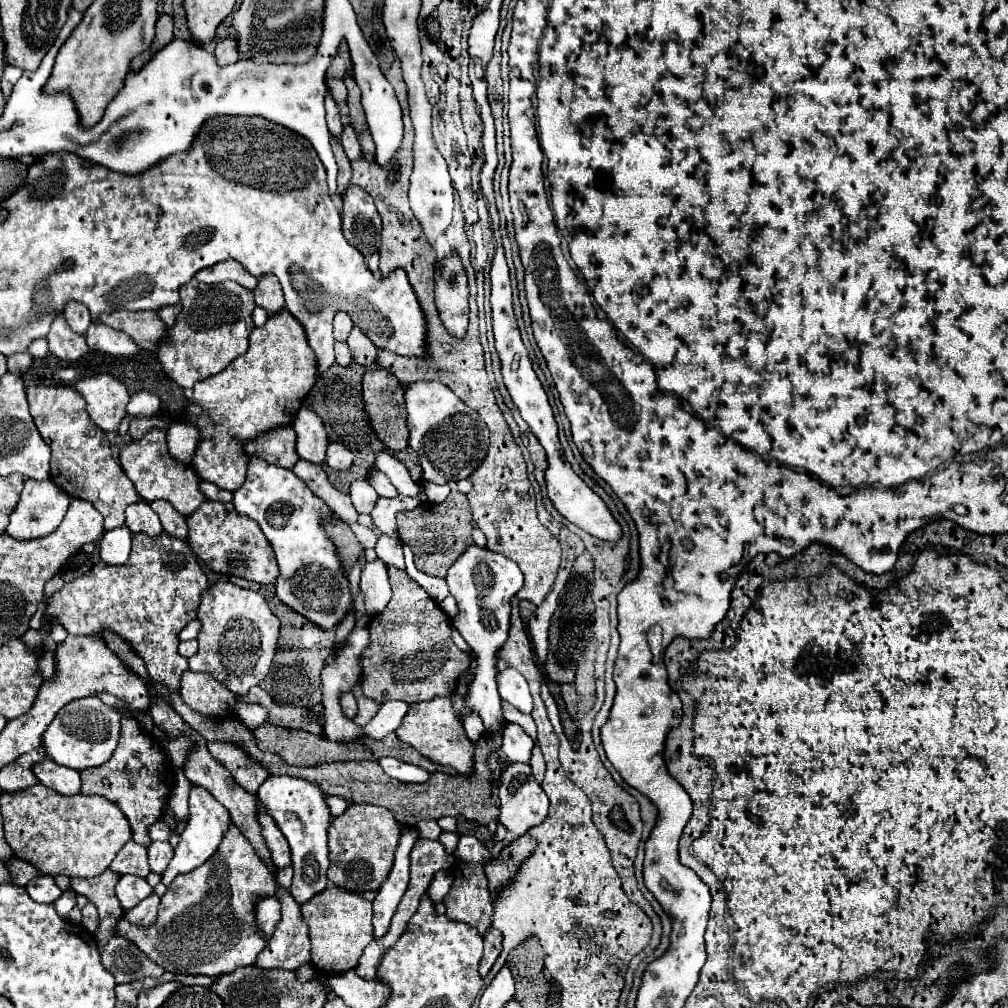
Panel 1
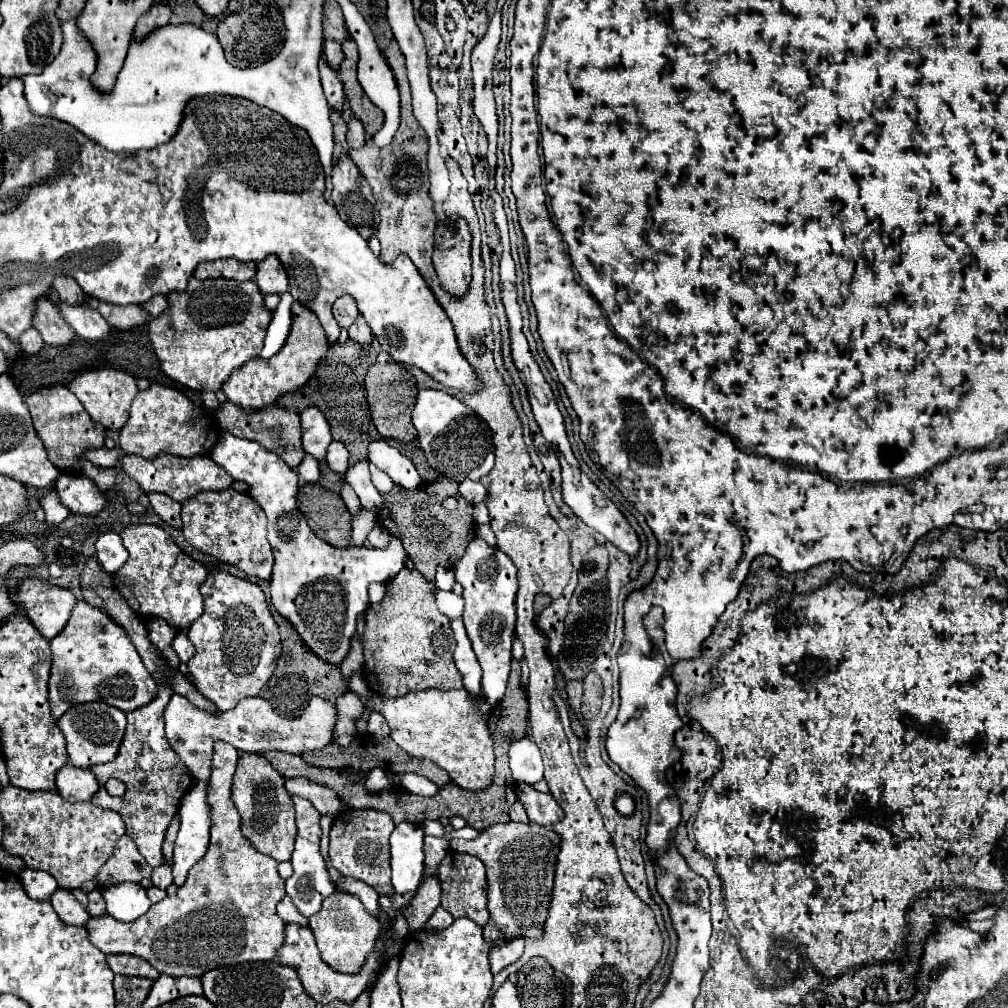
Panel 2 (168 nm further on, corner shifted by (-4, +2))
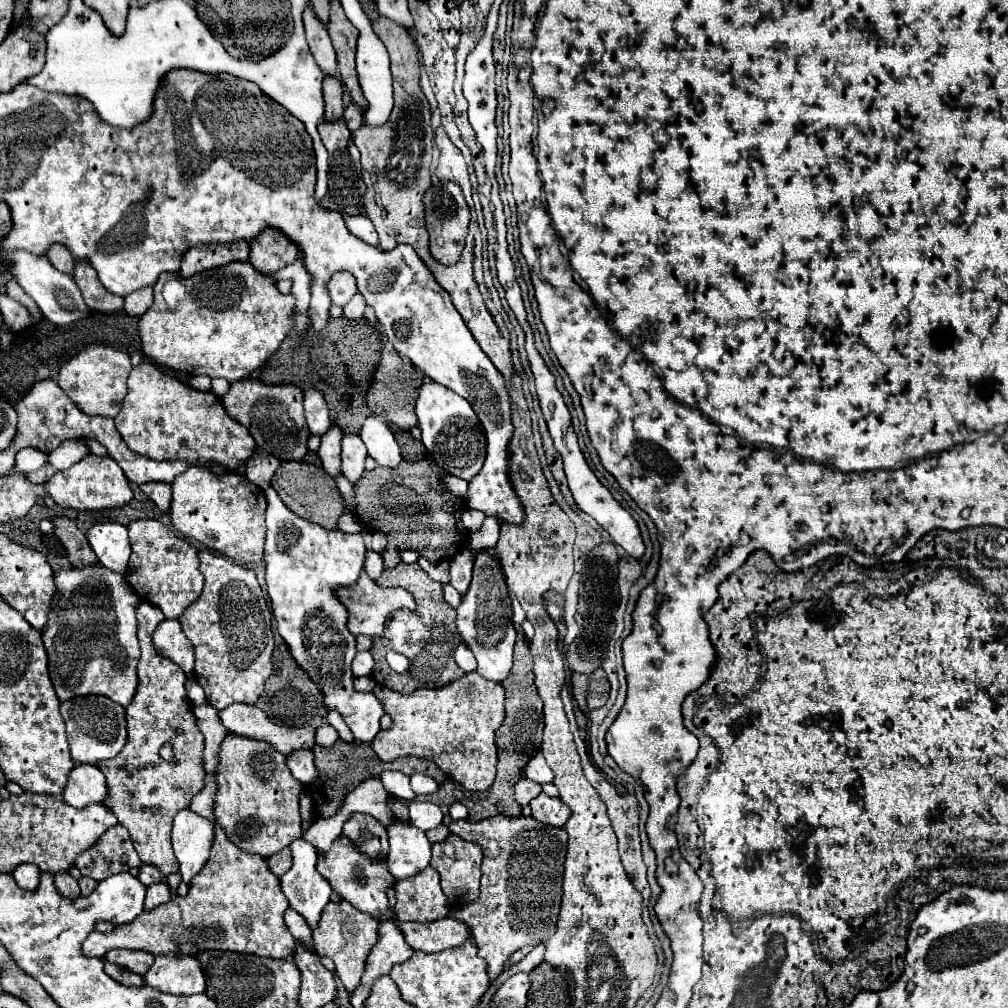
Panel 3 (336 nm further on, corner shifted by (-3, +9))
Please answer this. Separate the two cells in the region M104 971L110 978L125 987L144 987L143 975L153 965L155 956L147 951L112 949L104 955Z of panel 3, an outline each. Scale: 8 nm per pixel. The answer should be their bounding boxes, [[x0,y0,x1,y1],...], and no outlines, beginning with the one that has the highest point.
[[103,949,155,976],[104,962,145,987]]

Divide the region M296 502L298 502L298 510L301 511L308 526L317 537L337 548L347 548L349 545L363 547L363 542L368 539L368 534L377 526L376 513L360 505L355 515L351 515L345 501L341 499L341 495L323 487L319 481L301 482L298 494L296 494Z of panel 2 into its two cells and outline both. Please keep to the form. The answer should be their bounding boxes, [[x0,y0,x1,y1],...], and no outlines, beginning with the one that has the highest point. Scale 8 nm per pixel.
[[296,481,352,548],[352,505,376,547]]

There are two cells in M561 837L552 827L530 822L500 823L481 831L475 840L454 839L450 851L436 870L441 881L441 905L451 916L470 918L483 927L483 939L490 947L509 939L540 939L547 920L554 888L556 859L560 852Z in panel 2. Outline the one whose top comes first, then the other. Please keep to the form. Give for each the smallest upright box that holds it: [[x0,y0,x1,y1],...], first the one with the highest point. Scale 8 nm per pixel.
[[450,822,561,947],[436,851,489,926]]

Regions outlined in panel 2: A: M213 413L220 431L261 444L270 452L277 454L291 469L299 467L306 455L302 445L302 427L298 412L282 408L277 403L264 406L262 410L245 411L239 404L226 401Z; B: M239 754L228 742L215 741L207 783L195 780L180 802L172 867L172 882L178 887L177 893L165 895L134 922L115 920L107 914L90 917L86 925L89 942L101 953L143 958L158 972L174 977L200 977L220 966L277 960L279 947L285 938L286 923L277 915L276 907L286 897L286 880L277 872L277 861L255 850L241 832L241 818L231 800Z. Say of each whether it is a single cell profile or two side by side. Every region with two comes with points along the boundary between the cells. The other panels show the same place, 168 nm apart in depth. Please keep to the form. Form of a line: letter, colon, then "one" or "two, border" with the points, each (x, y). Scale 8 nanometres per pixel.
A: one
B: two, border (207, 783), (206, 803), (210, 817), (208, 845), (178, 887)

